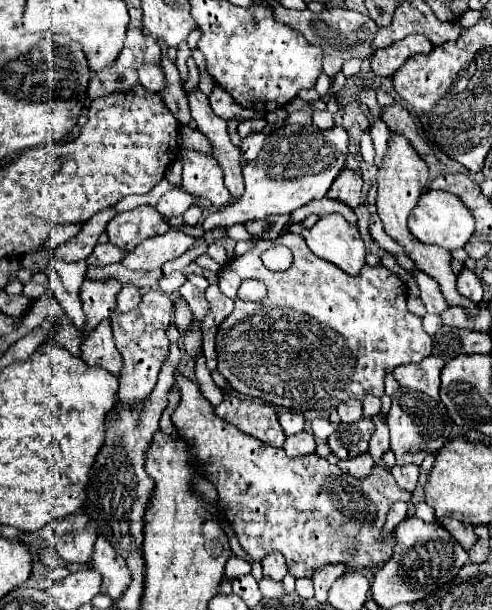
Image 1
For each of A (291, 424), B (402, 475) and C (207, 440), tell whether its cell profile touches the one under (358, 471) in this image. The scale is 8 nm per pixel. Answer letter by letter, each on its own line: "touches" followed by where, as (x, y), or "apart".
A: apart
B: apart
C: touches (354, 477)

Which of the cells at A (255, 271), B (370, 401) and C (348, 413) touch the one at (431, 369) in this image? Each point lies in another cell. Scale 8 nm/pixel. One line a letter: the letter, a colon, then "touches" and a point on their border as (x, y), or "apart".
A: touches (413, 362)
B: apart
C: apart

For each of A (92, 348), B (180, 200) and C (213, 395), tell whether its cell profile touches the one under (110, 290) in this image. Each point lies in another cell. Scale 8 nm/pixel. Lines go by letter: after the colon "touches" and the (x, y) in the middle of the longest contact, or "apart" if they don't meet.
A: touches (96, 325)
B: apart
C: apart

